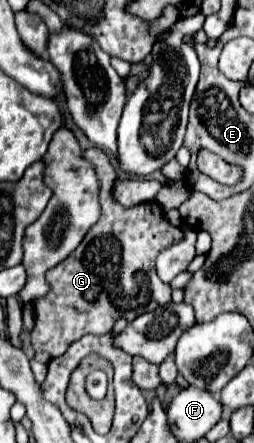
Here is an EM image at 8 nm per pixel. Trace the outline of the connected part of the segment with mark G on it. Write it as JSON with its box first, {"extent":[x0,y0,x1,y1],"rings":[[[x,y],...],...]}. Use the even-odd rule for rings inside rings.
{"extent":[31,148,183,356],"rings":[[[89,148],[83,156],[95,166],[101,184],[101,216],[89,228],[81,246],[47,272],[51,292],[35,302],[37,320],[31,332],[31,344],[37,352],[45,350],[51,356],[65,354],[65,350],[85,334],[109,334],[119,318],[131,322],[139,314],[155,310],[159,306],[157,302],[169,302],[171,286],[159,280],[155,258],[161,250],[183,238],[181,228],[167,222],[165,212],[157,202],[123,208],[113,200],[107,182],[115,182],[117,174],[101,148]]]}

